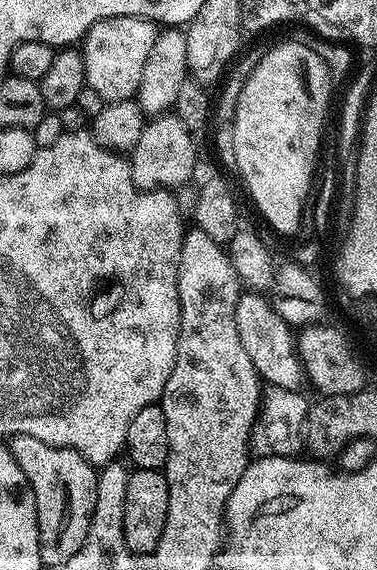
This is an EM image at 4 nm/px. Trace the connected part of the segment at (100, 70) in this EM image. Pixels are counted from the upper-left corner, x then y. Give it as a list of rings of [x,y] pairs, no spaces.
[[[110,17],[93,23],[81,42],[86,86],[97,91],[105,102],[132,100],[138,94],[141,71],[145,71],[145,59],[149,59],[156,32],[156,22],[146,17]]]

